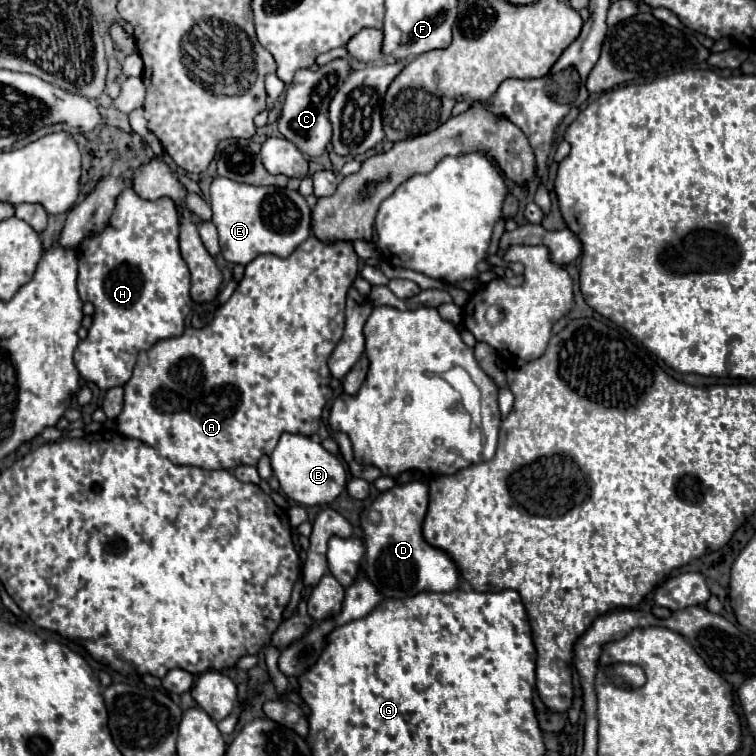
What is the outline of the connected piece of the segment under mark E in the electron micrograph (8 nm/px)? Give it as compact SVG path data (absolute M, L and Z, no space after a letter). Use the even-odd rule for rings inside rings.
M217 176L211 182L211 210L219 232L221 254L227 262L249 264L259 254L287 258L305 238L311 236L311 208L297 190L277 186L249 186Z

